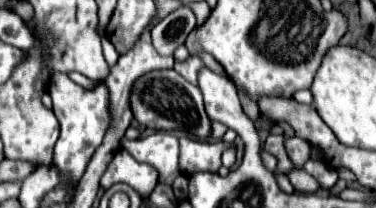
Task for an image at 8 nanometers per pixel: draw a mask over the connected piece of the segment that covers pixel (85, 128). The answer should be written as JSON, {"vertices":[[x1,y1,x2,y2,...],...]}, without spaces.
{"vertices":[[54,72,50,78,50,98,52,98,52,110,60,122,60,138,54,146,52,166,68,180,70,190,74,190,78,186,78,180,86,172,86,166,92,160,94,152,102,146,104,136,112,122,108,88,102,82,96,88,86,90,86,88,74,84,66,74]]}

